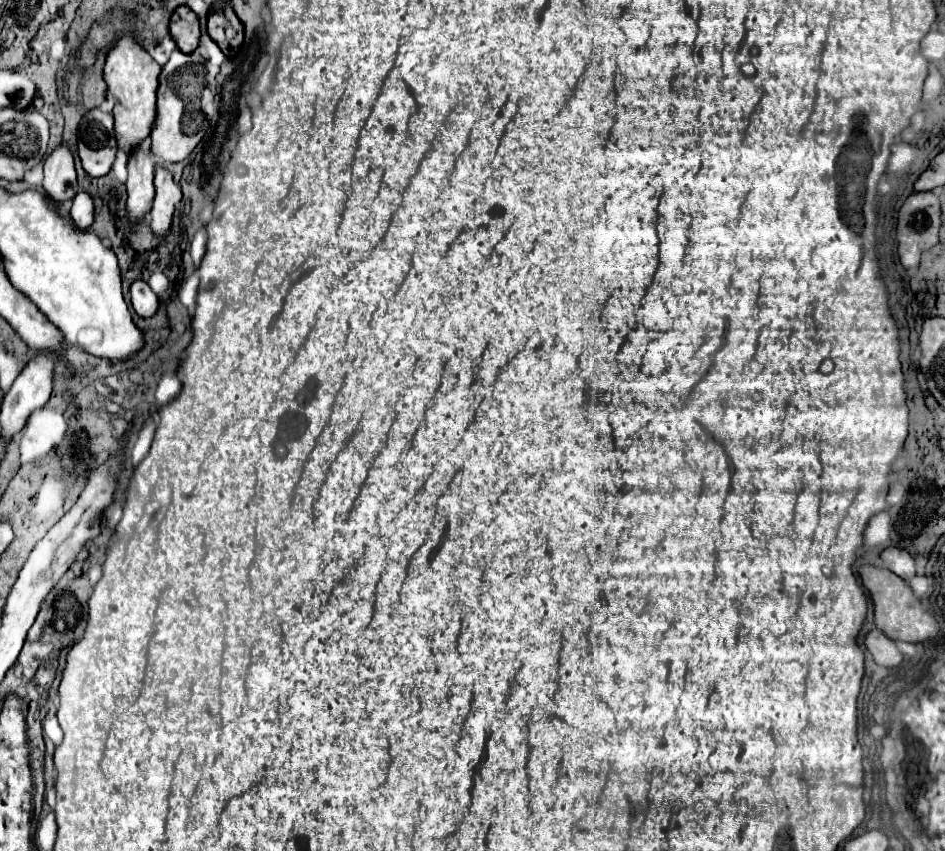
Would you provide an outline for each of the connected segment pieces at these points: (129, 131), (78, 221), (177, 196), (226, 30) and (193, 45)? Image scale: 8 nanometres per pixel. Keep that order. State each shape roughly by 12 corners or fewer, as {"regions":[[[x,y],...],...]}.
{"regions":[[[133,35],[117,39],[105,81],[127,155],[157,117],[161,67]],[[85,191],[75,195],[71,219],[81,231],[93,223],[93,201]],[[169,171],[155,173],[151,229],[157,237],[171,233],[181,189]],[[229,5],[209,13],[207,33],[231,59],[243,25]],[[189,7],[171,17],[177,47],[193,53],[199,47],[199,19]]]}

